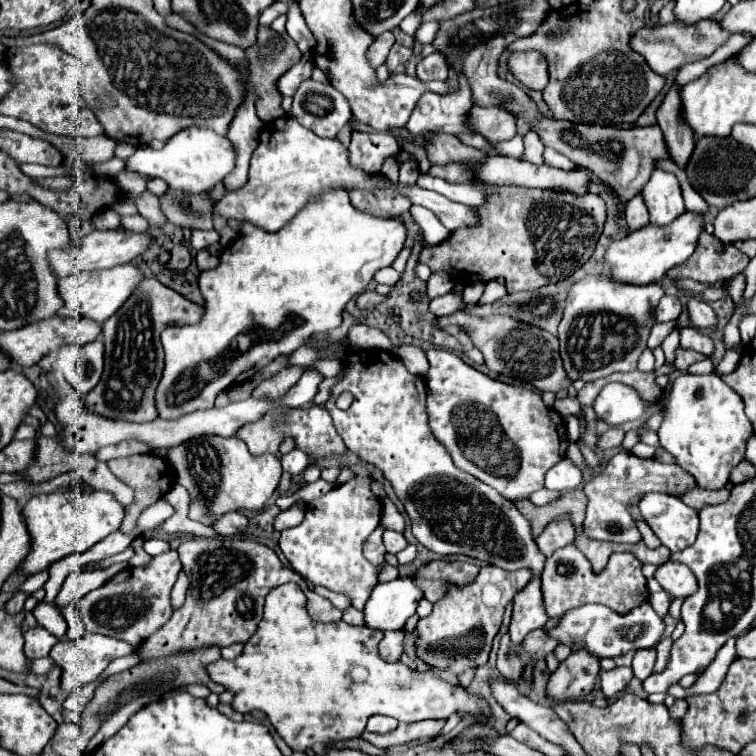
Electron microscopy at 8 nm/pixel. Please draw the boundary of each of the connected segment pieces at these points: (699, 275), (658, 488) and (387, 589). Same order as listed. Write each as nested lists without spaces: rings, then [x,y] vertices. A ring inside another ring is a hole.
[[[702,232],[694,254],[682,266],[668,270],[668,276],[674,280],[692,278],[698,282],[726,282],[740,274],[748,262],[750,258],[734,244],[724,244],[716,240],[714,234]]]
[[[620,452],[608,460],[608,464],[584,484],[584,494],[588,498],[586,518],[584,518],[584,534],[592,540],[608,540],[608,542],[638,542],[642,540],[634,518],[628,510],[630,502],[638,502],[638,498],[646,492],[664,492],[664,494],[682,494],[688,488],[694,488],[696,480],[686,470],[680,470],[676,464],[662,464],[652,458],[642,460],[630,452]]]
[[[410,576],[376,584],[364,606],[364,626],[380,632],[402,630],[406,620],[416,612],[420,598],[422,592]]]

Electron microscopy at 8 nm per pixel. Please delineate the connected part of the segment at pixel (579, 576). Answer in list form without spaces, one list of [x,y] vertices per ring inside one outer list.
[[[568,544],[556,550],[550,558],[546,558],[546,566],[542,570],[542,594],[548,616],[562,616],[568,608],[582,604],[604,604],[612,610],[626,614],[628,610],[642,606],[648,602],[646,578],[642,574],[642,562],[632,554],[612,554],[606,568],[602,572],[594,572],[588,558],[574,546]]]

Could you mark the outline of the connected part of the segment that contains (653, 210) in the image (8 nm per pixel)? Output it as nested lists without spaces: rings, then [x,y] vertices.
[[[654,170],[642,188],[642,196],[650,212],[650,224],[668,226],[686,212],[678,178],[670,172]]]

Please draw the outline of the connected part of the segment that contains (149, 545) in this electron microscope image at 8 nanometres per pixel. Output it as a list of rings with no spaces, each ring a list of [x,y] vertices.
[[[152,538],[152,540],[144,542],[144,550],[152,556],[158,556],[158,554],[164,554],[170,550],[170,542],[162,540],[162,538]]]

